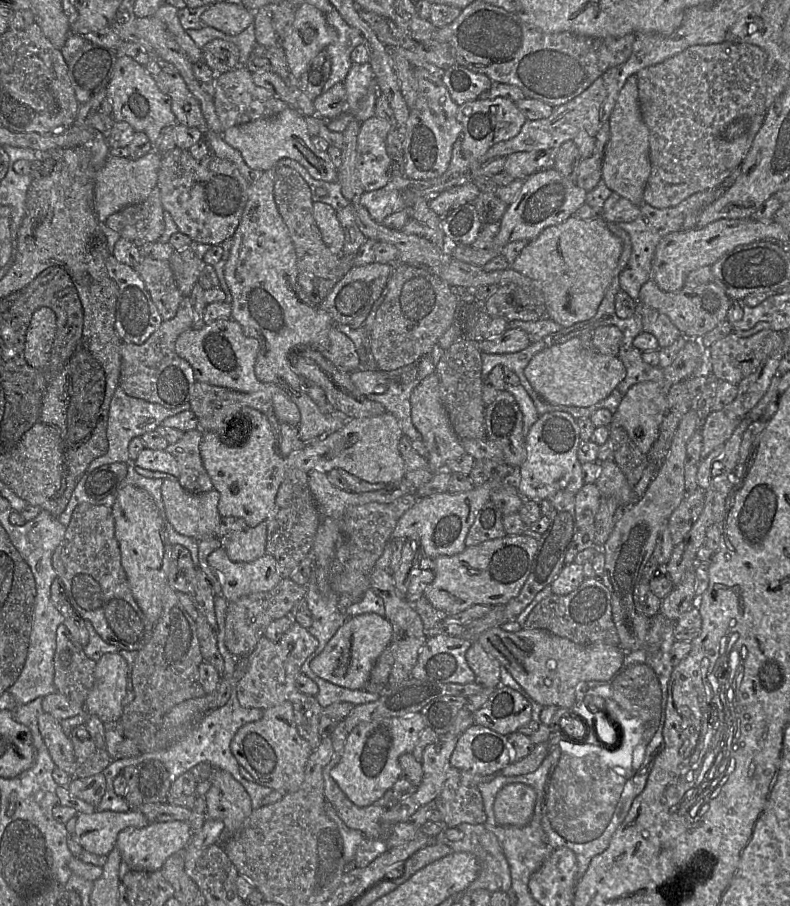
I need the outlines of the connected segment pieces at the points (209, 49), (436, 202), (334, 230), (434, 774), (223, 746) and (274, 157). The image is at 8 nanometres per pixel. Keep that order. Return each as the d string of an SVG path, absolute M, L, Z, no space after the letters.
M214 39L202 48L203 62L219 75L239 65L238 47L223 39Z
M471 181L453 186L437 197L429 199L430 208L440 217L444 217L456 208L473 202L480 194L480 189Z
M313 202L313 217L324 243L340 255L344 246L344 230L336 217L336 210L322 202Z
M447 733L429 744L423 752L421 761L423 779L415 792L388 808L384 814L384 823L395 825L410 821L411 816L422 806L433 802L442 791L448 777L451 755L456 747L458 737Z
M233 690L228 702L224 706L206 713L193 732L181 741L173 744L167 749L154 752L143 752L135 757L113 760L102 772L106 778L106 791L97 806L97 811L113 811L122 813L129 811L131 808L125 799L116 795L113 789L113 782L118 775L122 774L125 768L150 760L158 760L164 764L172 783L182 774L191 771L191 769L199 763L208 763L214 768L227 771L249 794L253 809L260 808L262 806L262 800L273 790L256 782L247 781L242 777L242 774L239 771L239 763L231 752L230 745L237 731L245 724L261 719L263 711L264 710L259 708L245 708L241 706L237 698L236 690Z
M287 108L284 111L266 118L232 126L222 132L224 140L237 149L246 164L262 172L272 169L282 158L299 162L316 180L325 182L337 181L338 170L334 167L327 152L318 150L311 142L305 116L297 109Z

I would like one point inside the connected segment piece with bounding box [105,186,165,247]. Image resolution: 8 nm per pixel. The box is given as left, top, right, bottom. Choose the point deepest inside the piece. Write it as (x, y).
(141, 223)

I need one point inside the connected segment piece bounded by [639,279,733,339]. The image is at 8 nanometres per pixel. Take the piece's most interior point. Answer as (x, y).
(695, 310)

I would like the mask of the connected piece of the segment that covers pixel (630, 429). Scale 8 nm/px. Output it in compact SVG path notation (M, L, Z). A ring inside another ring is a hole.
M652 381L640 382L623 395L612 420L619 422L640 451L648 454L659 436L666 410L666 390Z

